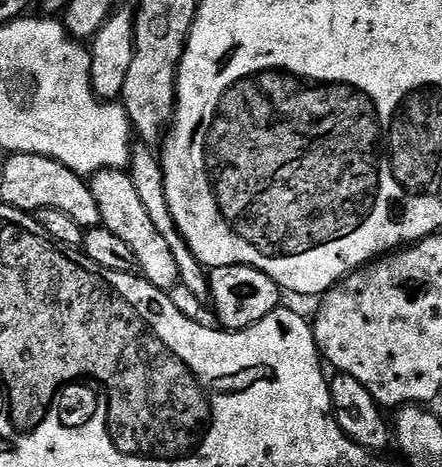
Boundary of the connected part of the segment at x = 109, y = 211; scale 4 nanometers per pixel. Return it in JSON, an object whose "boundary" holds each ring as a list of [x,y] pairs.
{"boundary":[[[103,169],[90,178],[89,184],[101,207],[102,228],[117,235],[117,239],[129,243],[129,247],[133,247],[133,255],[137,255],[139,269],[145,274],[146,280],[164,291],[174,289],[179,284],[177,259],[173,259],[169,243],[165,243],[165,239],[157,235],[157,227],[153,227],[153,222],[149,220],[149,214],[137,195],[130,172],[122,169]]]}

